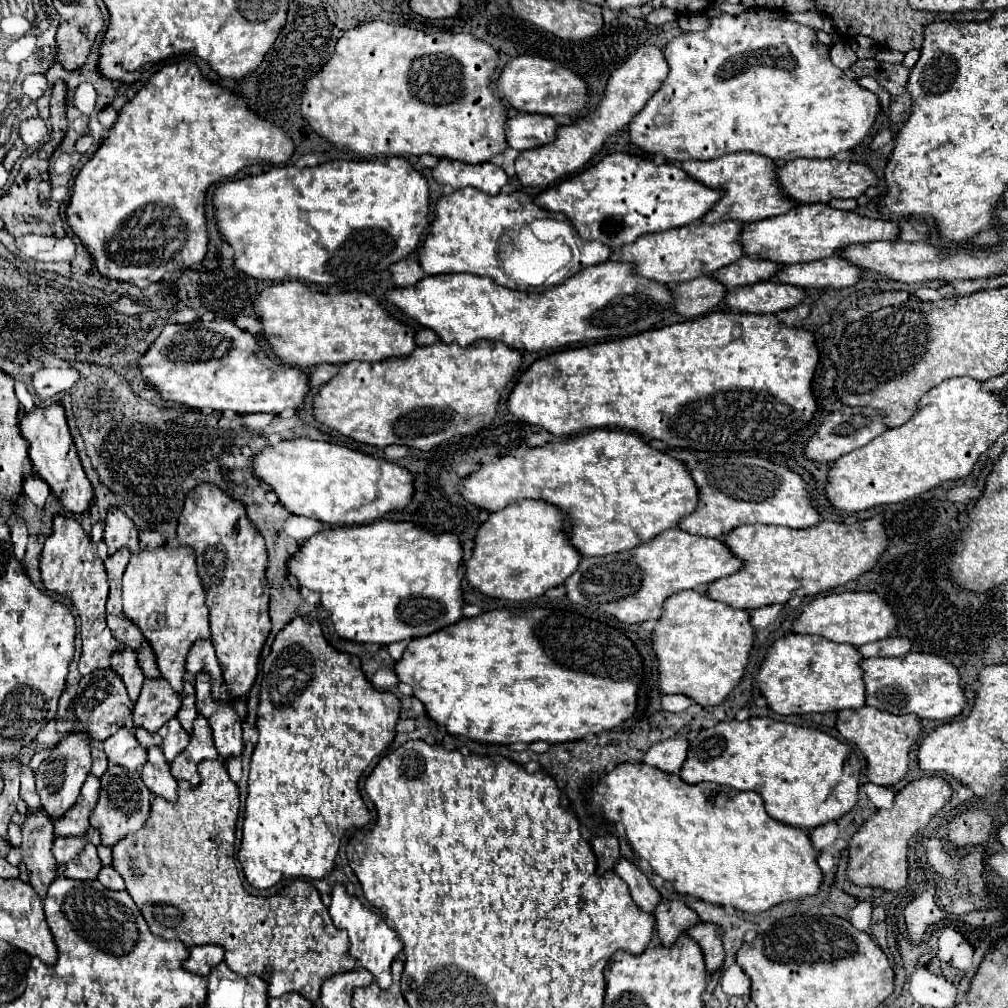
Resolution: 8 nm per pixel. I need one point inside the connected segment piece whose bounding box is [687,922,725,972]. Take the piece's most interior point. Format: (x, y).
(708, 936)

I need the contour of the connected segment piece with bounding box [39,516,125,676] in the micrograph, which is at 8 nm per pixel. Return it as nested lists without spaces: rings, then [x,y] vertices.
[[[65,516],[53,518],[51,534],[45,540],[45,546],[41,552],[39,568],[41,568],[41,578],[43,578],[45,588],[69,596],[81,618],[83,652],[79,660],[79,672],[85,676],[97,668],[109,668],[111,652],[123,650],[125,646],[121,646],[119,640],[113,640],[113,634],[105,622],[105,602],[109,594],[107,572],[103,568],[103,560],[99,558],[93,540],[85,534],[79,520],[65,518]]]

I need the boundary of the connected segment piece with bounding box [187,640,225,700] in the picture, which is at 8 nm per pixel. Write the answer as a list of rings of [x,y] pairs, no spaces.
[[[197,640],[197,644],[193,644],[189,656],[187,656],[187,672],[189,674],[197,674],[197,672],[207,672],[211,676],[211,690],[213,696],[223,700],[225,696],[221,694],[221,686],[223,686],[223,676],[221,676],[221,668],[217,664],[217,656],[213,652],[213,644],[211,640]]]

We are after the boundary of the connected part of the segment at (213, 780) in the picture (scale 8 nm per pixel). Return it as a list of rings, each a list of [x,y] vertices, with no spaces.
[[[203,760],[199,764],[201,784],[189,788],[179,782],[179,798],[169,802],[155,796],[151,802],[151,814],[145,828],[133,836],[125,836],[113,846],[113,868],[123,876],[127,892],[141,908],[151,932],[165,940],[181,940],[187,948],[195,944],[219,944],[229,954],[225,962],[233,972],[247,976],[257,974],[269,982],[269,996],[277,998],[287,992],[299,992],[311,1002],[319,1000],[321,984],[341,972],[353,970],[357,960],[349,960],[349,938],[335,928],[329,910],[323,904],[317,888],[307,880],[293,880],[279,894],[253,904],[259,898],[251,896],[243,888],[243,880],[235,862],[235,824],[239,816],[239,786],[229,778],[225,764],[219,760]]]

